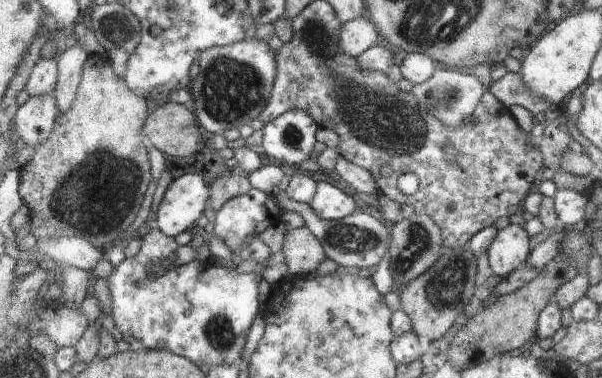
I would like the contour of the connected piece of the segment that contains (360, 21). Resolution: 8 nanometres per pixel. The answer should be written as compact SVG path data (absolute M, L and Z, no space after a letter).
M361 16L344 23L341 31L340 47L348 56L357 57L376 43L379 35L374 23Z

